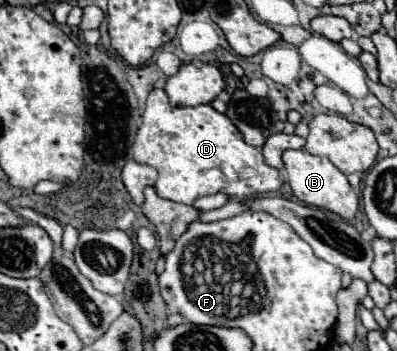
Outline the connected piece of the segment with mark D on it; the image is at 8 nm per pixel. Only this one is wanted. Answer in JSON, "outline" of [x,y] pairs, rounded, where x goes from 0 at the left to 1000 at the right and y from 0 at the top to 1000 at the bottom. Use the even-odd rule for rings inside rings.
{"outline":[[[385,254],[370,282],[370,305],[360,322],[360,350],[345,373],[335,413],[335,453],[345,464],[365,464],[395,481],[401,510],[390,521],[390,544],[401,561],[486,584],[496,561],[567,550],[577,561],[642,561],[678,544],[703,544],[713,510],[698,481],[678,476],[657,442],[657,419],[627,419],[582,339],[562,322],[547,322],[531,299],[491,299],[491,305],[431,305],[411,254]]]}

